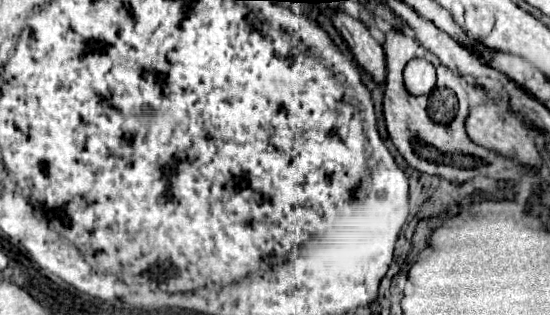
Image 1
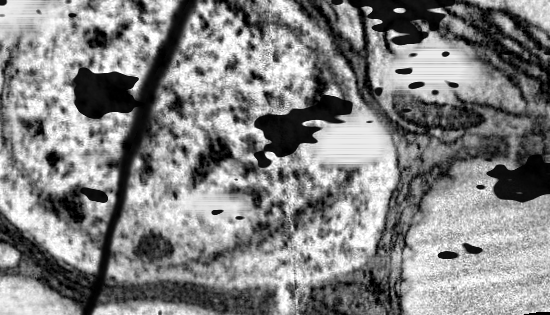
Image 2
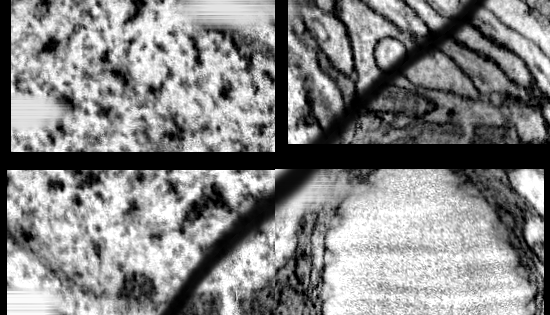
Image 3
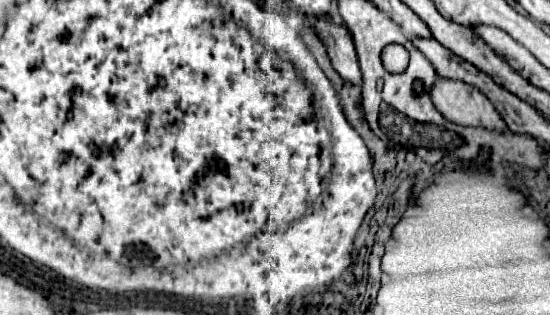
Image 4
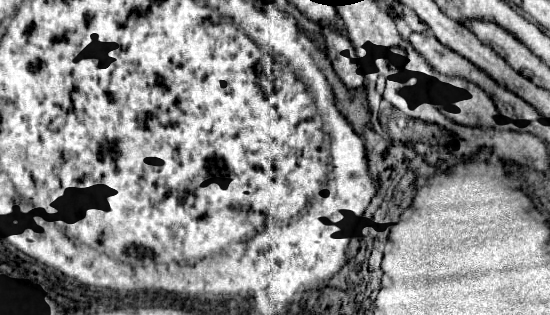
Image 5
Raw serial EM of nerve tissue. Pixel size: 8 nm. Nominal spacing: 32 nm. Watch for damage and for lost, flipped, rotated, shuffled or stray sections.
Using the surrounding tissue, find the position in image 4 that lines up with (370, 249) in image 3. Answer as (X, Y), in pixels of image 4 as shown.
(423, 267)

